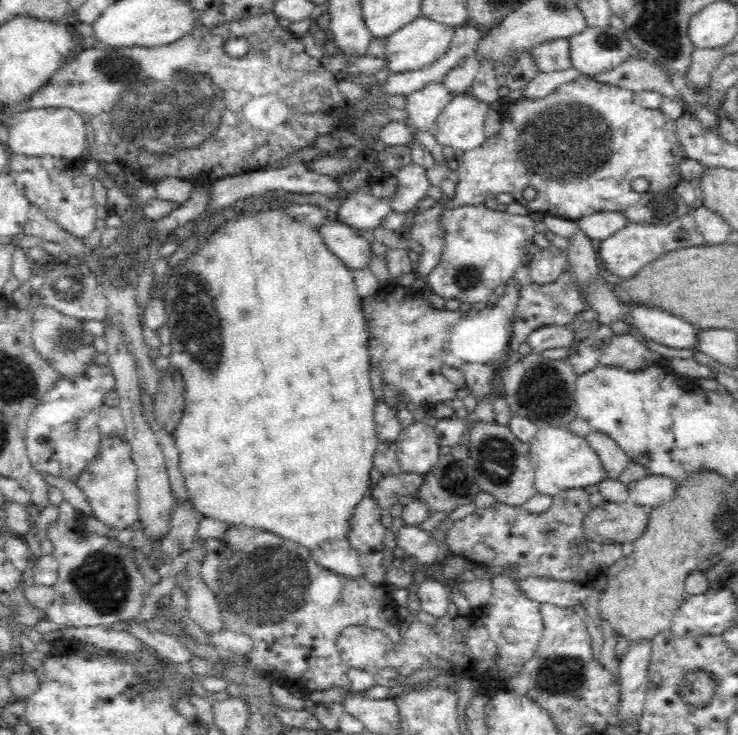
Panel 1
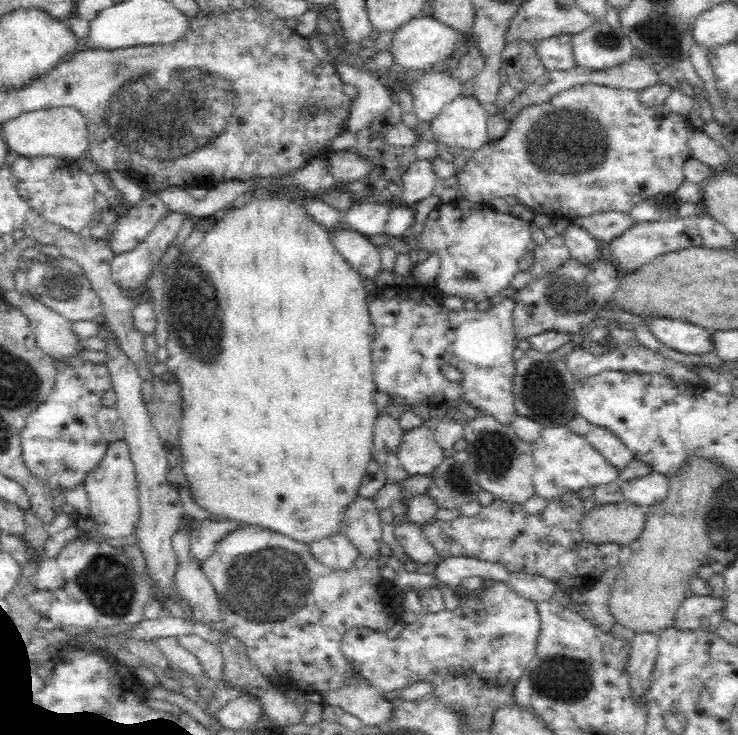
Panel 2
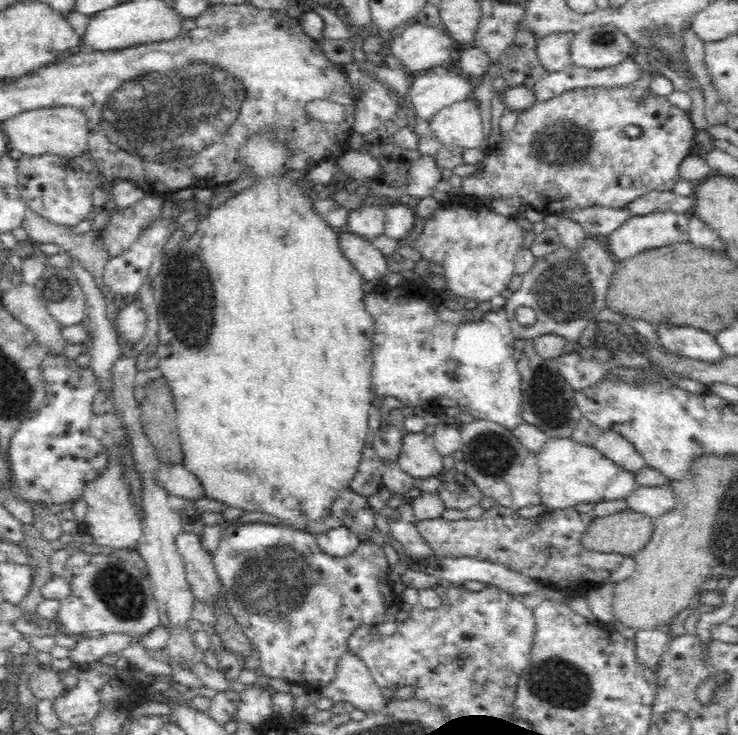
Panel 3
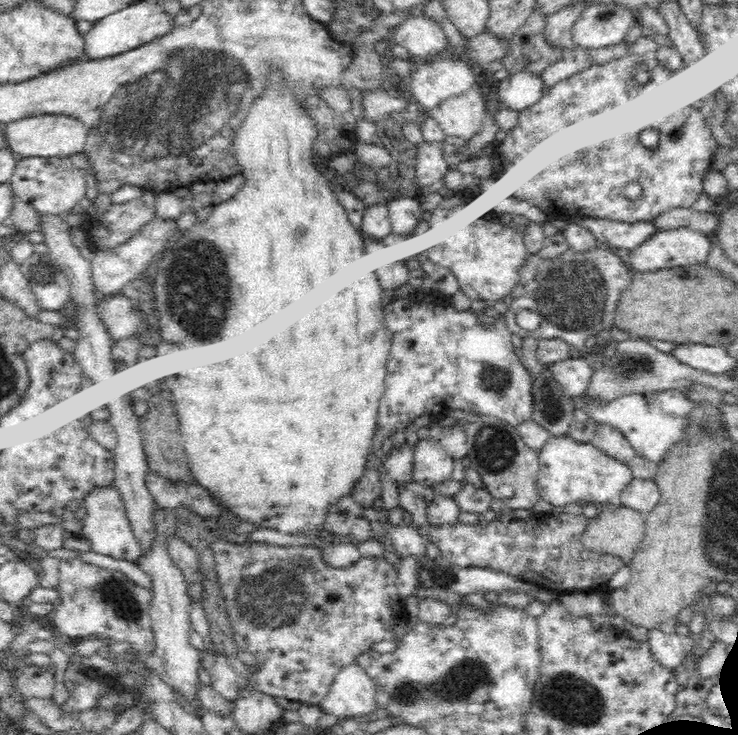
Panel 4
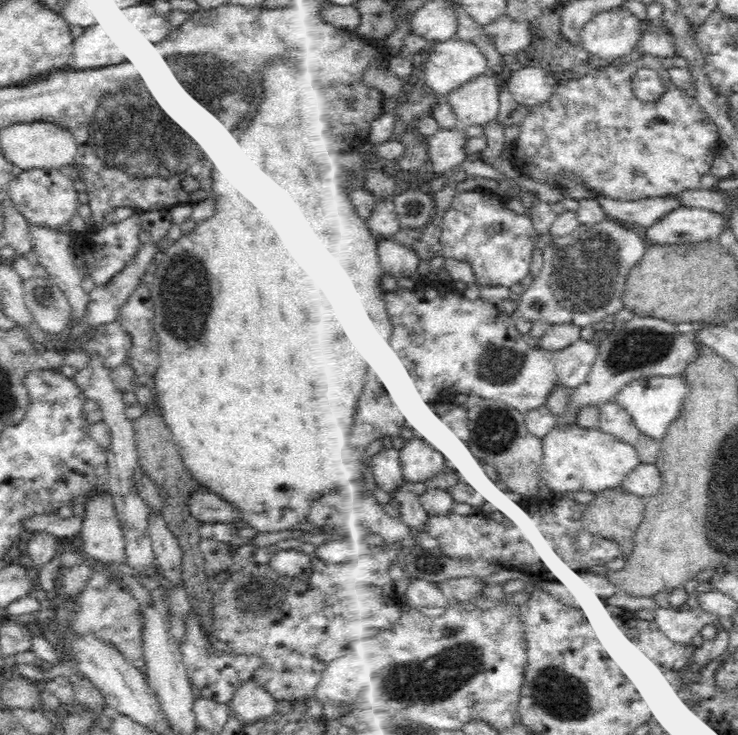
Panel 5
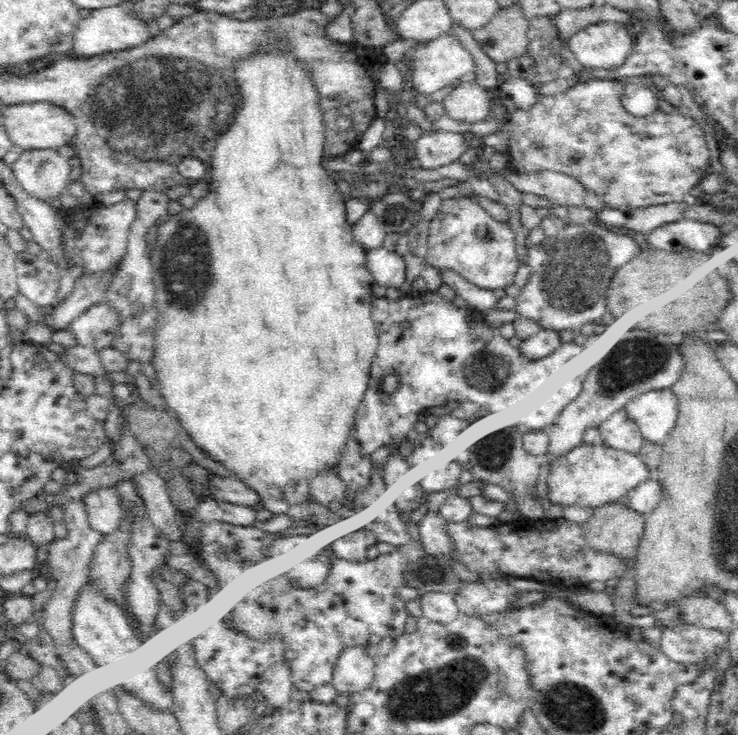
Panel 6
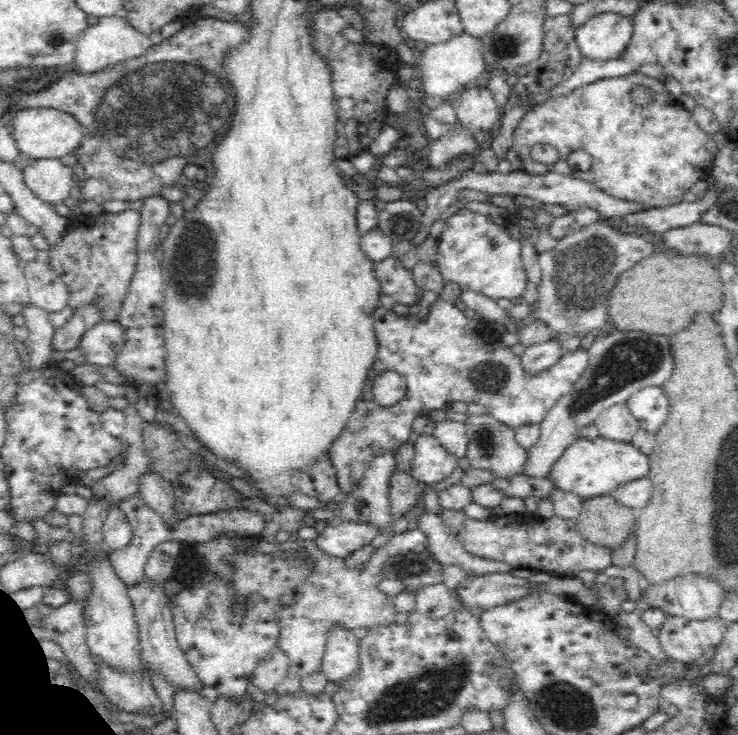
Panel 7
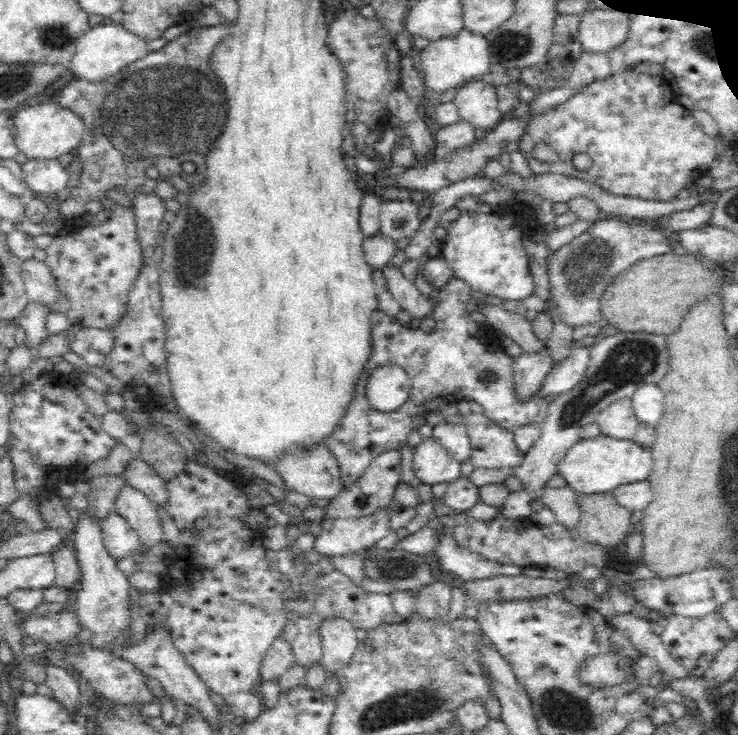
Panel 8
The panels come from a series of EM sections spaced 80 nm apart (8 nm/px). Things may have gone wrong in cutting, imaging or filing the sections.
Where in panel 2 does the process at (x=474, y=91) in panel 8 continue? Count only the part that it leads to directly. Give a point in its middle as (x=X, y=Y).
(x=463, y=123)

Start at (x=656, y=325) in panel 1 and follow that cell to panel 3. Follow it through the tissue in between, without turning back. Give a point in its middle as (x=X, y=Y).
(x=693, y=343)

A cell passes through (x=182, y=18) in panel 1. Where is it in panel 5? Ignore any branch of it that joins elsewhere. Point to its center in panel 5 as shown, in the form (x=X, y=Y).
(x=105, y=45)

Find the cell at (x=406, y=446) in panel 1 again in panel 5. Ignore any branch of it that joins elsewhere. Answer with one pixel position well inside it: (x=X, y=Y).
(x=420, y=463)

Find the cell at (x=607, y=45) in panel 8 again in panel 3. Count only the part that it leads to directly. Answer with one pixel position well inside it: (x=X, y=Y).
(x=594, y=48)

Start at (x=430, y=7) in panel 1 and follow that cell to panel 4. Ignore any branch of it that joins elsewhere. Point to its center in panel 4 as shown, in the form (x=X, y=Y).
(x=468, y=10)

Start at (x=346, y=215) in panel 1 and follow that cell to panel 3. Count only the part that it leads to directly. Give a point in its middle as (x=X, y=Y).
(x=369, y=223)

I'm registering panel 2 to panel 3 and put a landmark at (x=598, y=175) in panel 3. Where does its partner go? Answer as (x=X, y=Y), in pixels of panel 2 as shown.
(x=607, y=178)

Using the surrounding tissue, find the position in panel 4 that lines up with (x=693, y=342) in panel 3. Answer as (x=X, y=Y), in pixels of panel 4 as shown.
(x=696, y=353)

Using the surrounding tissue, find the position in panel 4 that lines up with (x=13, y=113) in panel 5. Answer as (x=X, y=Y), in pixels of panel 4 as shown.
(x=23, y=108)

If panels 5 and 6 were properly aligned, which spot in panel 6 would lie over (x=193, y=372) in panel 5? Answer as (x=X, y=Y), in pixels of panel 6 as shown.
(x=193, y=351)

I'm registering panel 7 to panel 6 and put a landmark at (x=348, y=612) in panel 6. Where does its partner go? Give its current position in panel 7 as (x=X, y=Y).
(x=338, y=607)

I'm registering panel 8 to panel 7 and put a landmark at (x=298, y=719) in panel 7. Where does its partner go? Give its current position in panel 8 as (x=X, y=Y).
(x=298, y=719)

